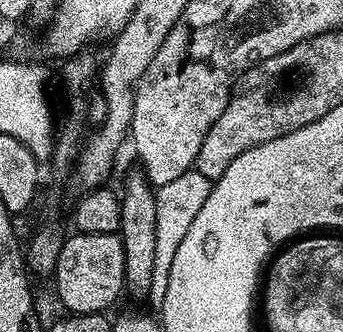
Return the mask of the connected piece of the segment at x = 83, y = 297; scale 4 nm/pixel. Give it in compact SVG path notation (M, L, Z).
M116 232L82 233L67 237L58 254L54 281L56 296L72 314L103 313L125 291L124 244Z

